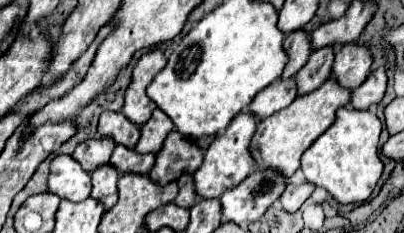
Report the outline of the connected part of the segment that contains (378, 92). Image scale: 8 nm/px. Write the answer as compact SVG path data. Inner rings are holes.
M379 67L373 73L369 73L369 77L365 79L363 85L353 89L351 105L355 109L369 109L371 105L375 105L383 99L385 89L387 89L387 73L385 73L385 67Z

